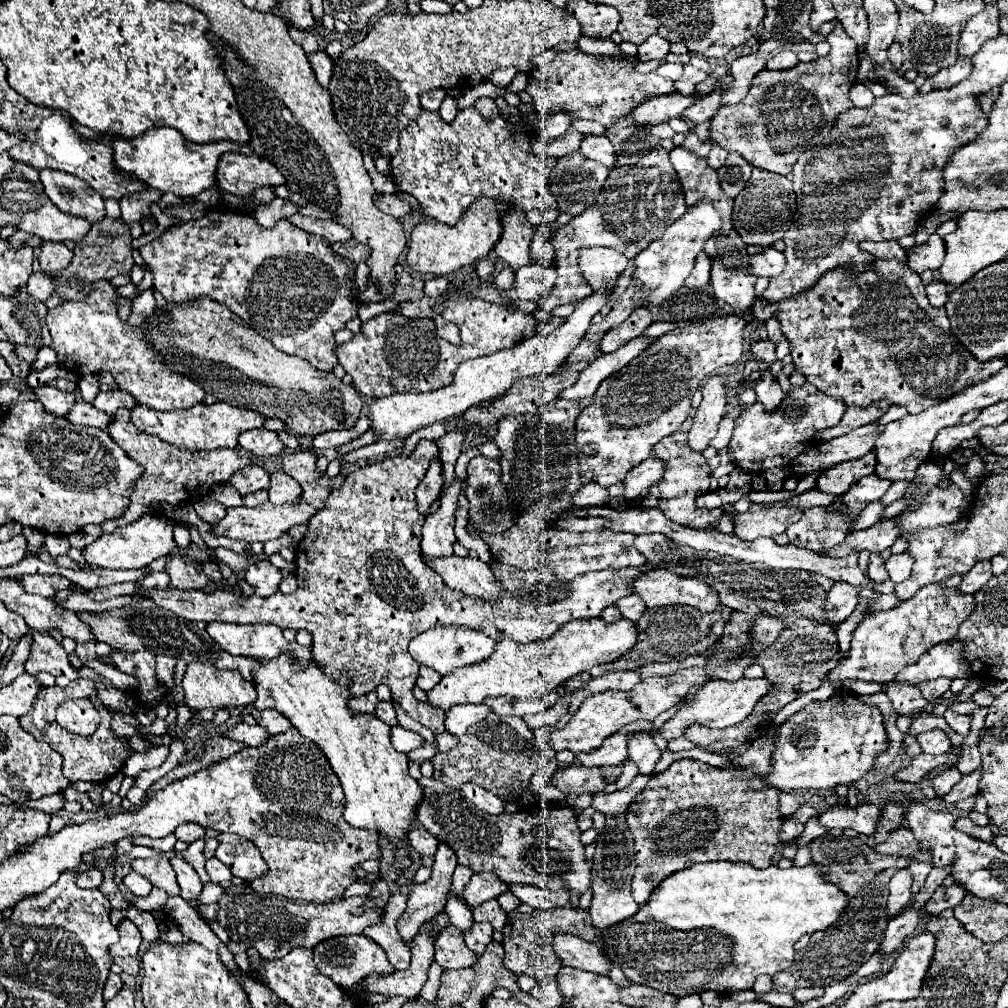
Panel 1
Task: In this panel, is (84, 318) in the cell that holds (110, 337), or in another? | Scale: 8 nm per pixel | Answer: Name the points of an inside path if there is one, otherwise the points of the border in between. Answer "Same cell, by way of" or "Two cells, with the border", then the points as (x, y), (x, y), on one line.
Same cell, by way of (97, 328)

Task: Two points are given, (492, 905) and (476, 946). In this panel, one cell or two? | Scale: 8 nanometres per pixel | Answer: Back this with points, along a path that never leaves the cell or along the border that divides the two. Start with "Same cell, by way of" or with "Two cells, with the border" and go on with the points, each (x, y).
Two cells, with the border (474, 921), (480, 923), (488, 922), (489, 924), (491, 924), (494, 931)

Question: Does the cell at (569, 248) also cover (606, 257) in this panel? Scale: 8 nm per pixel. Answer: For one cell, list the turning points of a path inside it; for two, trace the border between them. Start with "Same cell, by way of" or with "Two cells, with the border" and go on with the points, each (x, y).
Two cells, with the border (593, 289), (584, 277), (578, 273), (580, 251), (584, 247), (611, 247), (622, 252), (629, 259)

